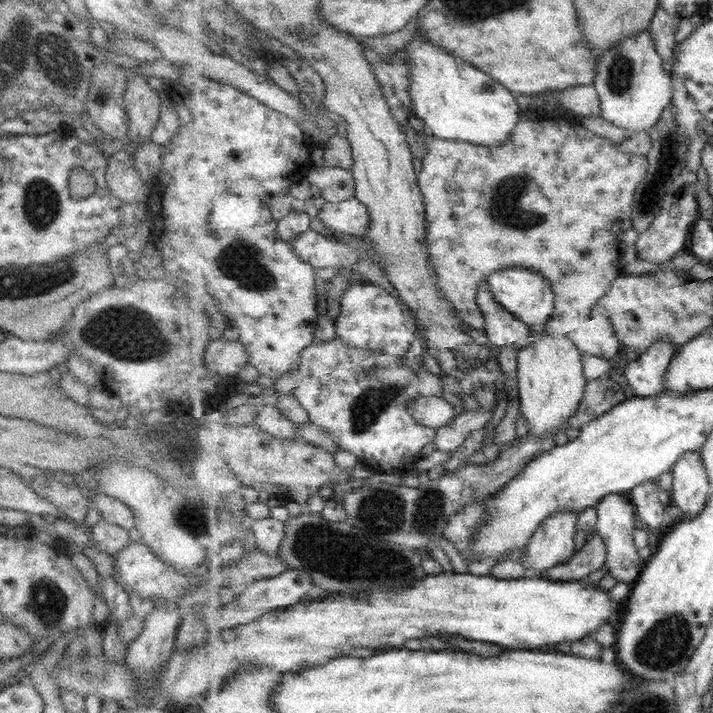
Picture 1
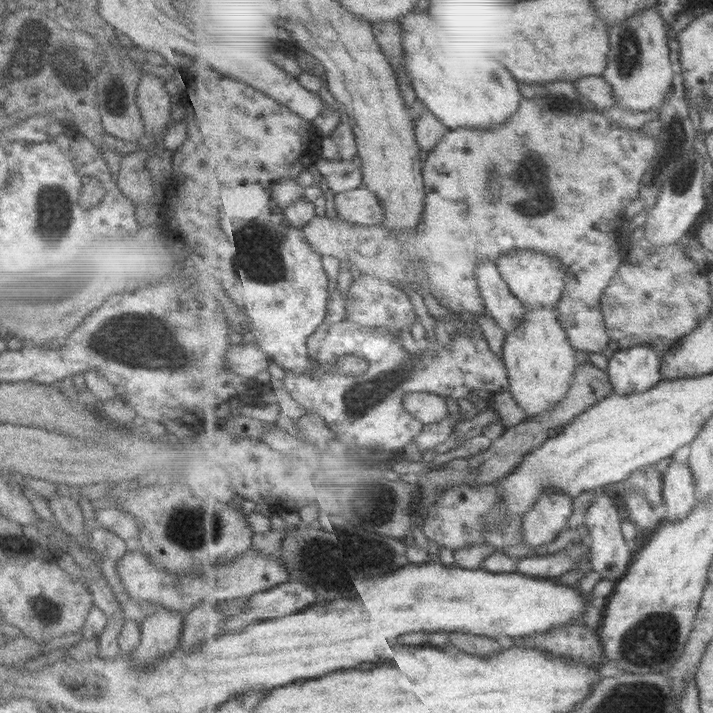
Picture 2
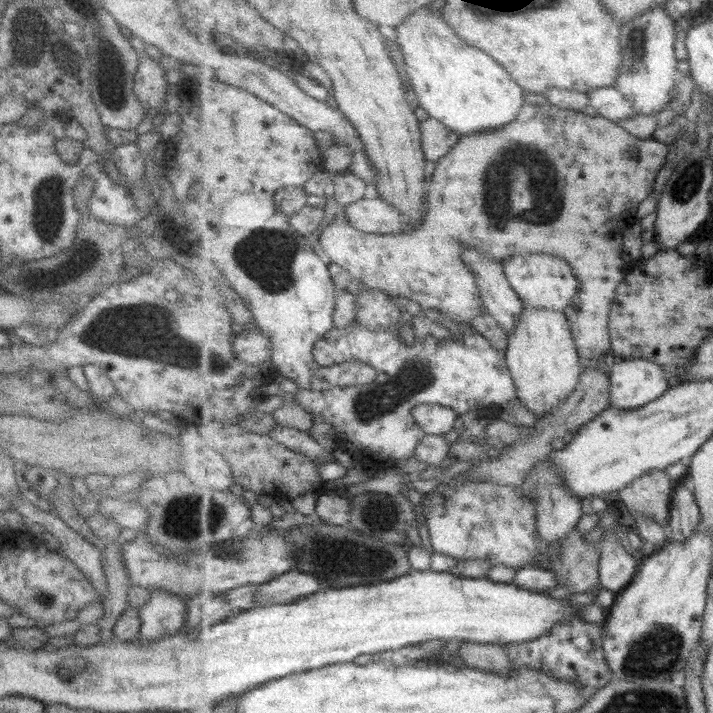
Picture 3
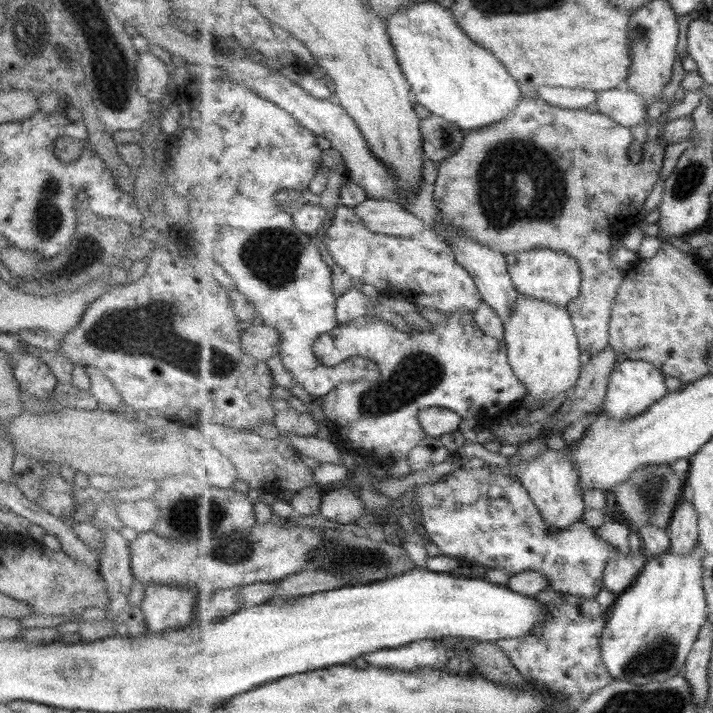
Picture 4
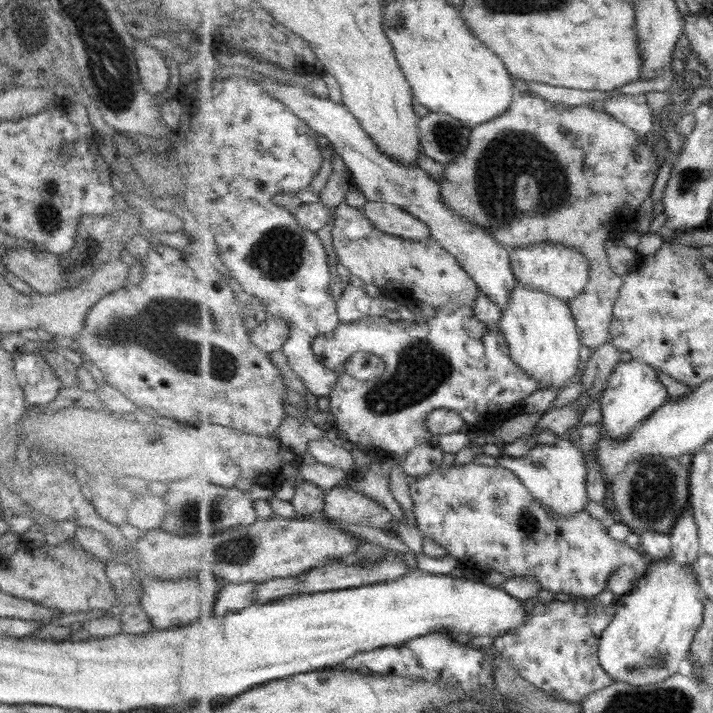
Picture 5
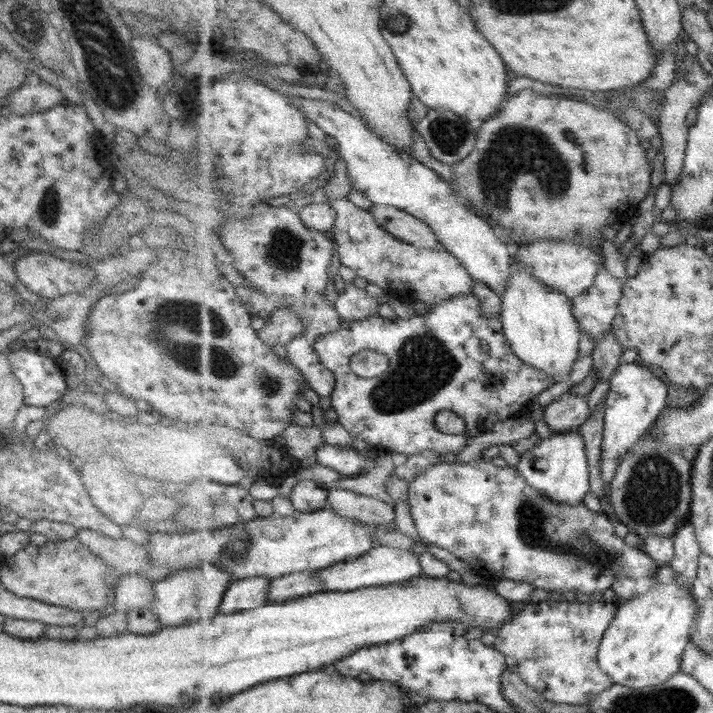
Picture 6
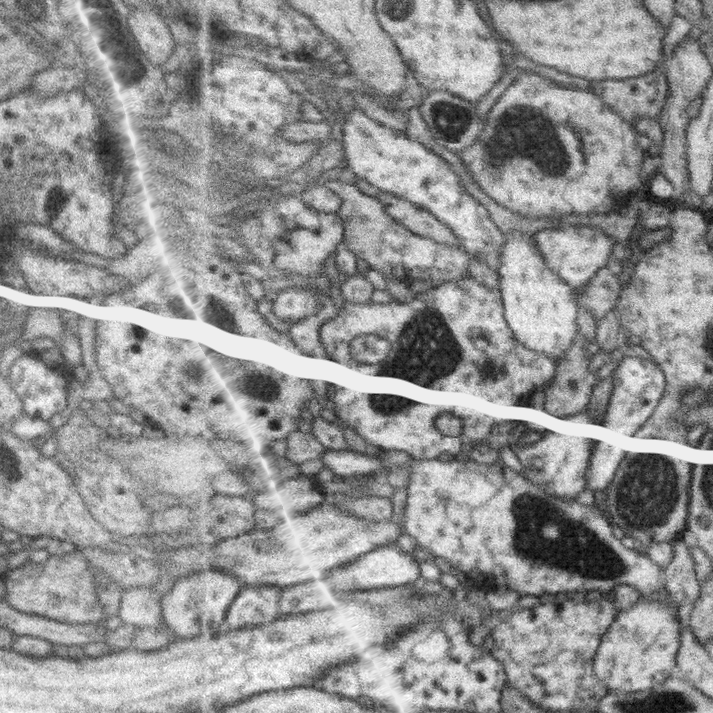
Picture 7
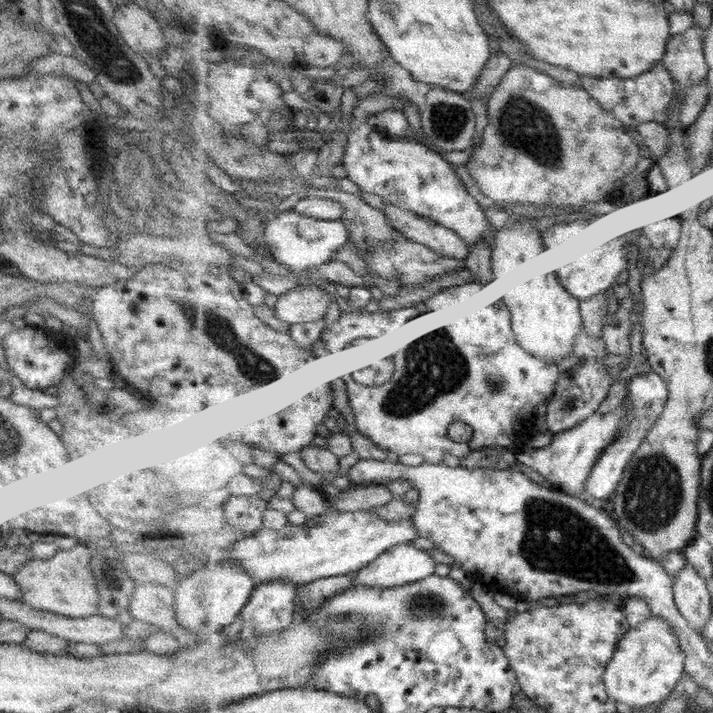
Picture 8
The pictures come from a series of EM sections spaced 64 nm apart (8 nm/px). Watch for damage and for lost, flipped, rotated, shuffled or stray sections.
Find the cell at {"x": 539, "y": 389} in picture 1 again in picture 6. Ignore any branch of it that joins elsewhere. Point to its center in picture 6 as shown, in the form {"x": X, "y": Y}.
{"x": 539, "y": 322}

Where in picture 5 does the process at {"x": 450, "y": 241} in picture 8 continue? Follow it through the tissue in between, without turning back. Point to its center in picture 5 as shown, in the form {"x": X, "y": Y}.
{"x": 390, "y": 219}

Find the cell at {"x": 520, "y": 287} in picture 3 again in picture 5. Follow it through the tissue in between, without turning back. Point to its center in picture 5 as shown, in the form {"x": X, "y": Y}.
{"x": 559, "y": 270}

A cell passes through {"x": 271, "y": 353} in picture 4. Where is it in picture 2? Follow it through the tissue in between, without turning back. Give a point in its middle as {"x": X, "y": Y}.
{"x": 247, "y": 359}

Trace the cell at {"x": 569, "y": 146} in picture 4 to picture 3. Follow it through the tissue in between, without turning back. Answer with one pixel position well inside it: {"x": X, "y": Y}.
{"x": 563, "y": 182}

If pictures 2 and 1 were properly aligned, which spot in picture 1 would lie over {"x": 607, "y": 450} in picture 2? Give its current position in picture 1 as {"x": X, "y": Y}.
{"x": 619, "y": 457}

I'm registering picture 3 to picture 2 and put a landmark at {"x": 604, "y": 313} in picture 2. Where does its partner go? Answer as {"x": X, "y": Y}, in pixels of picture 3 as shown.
{"x": 608, "y": 322}

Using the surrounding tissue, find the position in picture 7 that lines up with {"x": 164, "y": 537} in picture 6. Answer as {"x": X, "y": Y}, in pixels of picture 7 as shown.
{"x": 164, "y": 552}

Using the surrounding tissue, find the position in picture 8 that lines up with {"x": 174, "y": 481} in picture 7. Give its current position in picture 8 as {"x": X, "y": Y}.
{"x": 181, "y": 481}

